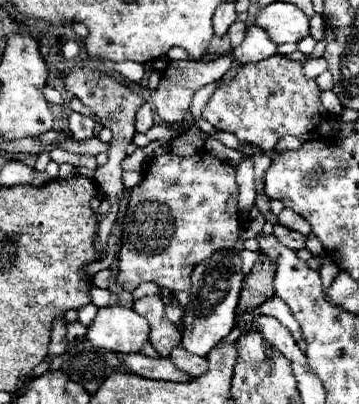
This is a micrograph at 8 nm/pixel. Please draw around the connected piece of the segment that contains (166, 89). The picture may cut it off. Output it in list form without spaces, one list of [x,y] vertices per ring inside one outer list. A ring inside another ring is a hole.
[[[231,54],[227,56],[219,56],[217,60],[211,60],[211,62],[199,62],[199,60],[171,60],[167,64],[167,68],[161,72],[161,82],[157,86],[157,90],[152,92],[152,104],[157,108],[159,116],[163,122],[169,122],[169,124],[177,124],[177,122],[183,122],[185,118],[185,110],[189,110],[191,106],[191,100],[193,100],[193,94],[209,84],[209,82],[217,82],[223,78],[223,74],[231,68]]]

